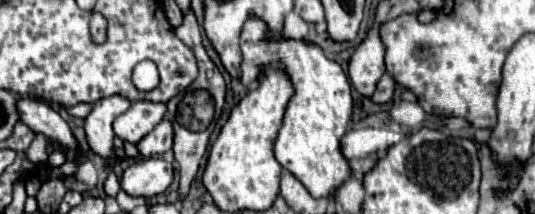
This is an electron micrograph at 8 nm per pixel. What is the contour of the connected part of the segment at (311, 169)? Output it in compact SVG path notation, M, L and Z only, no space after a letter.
M249 16L245 20L241 30L241 82L249 86L251 78L257 78L267 66L281 68L289 76L295 92L289 98L283 124L275 138L275 158L285 170L291 170L303 186L307 186L313 198L333 196L335 188L351 178L349 164L341 154L341 138L347 132L353 110L351 84L343 68L329 60L317 44L281 36L269 38L267 32L269 26L261 18Z

